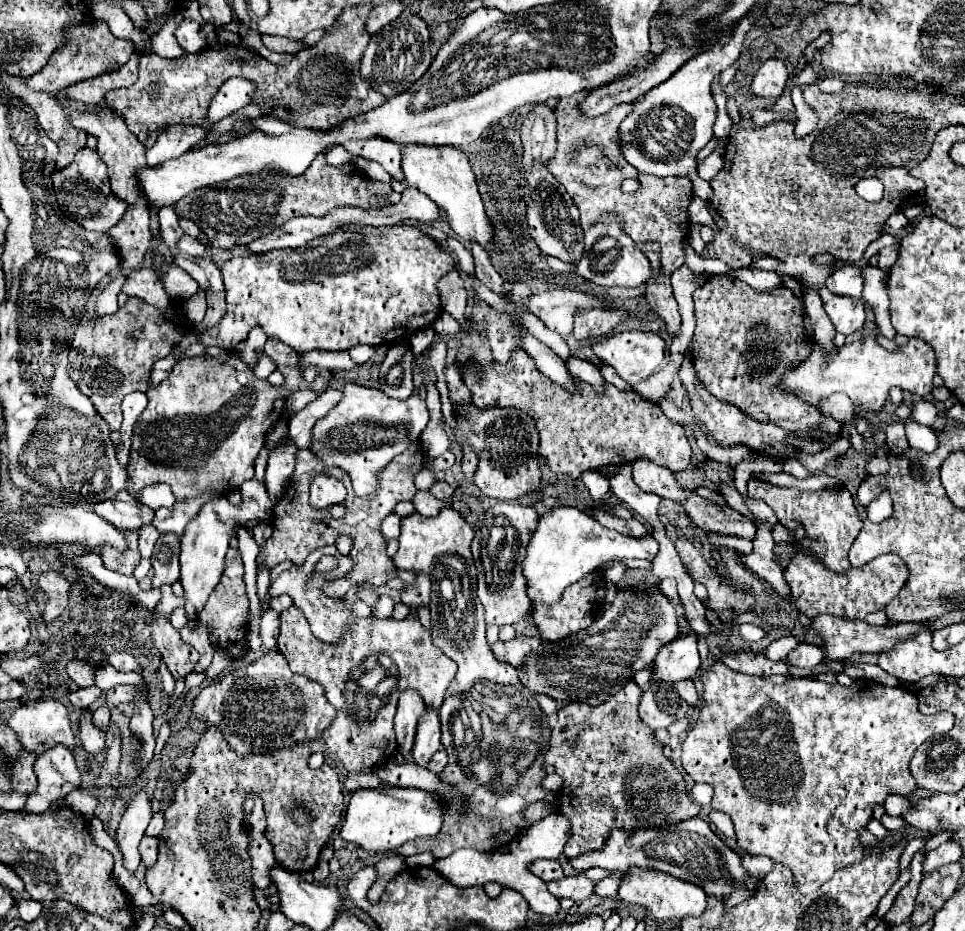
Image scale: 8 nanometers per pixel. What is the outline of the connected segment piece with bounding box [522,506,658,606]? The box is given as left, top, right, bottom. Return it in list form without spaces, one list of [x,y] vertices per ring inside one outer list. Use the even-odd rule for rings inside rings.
[[[560,506],[550,510],[548,514],[540,516],[538,528],[532,534],[532,540],[526,550],[526,558],[522,562],[524,578],[528,582],[528,598],[532,606],[544,604],[552,606],[560,600],[562,592],[582,580],[586,574],[596,570],[606,560],[622,560],[622,558],[646,558],[652,560],[658,552],[658,542],[648,538],[628,538],[624,534],[618,534],[616,530],[610,530],[596,522],[592,516],[580,512],[572,506]]]

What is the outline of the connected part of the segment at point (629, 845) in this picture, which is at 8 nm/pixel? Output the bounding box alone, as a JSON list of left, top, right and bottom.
[570,818,760,902]

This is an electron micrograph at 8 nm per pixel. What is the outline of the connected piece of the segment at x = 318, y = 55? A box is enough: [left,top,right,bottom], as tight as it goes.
[106,4,386,134]

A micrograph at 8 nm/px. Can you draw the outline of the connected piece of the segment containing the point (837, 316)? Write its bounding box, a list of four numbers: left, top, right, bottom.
[820,288,864,334]

